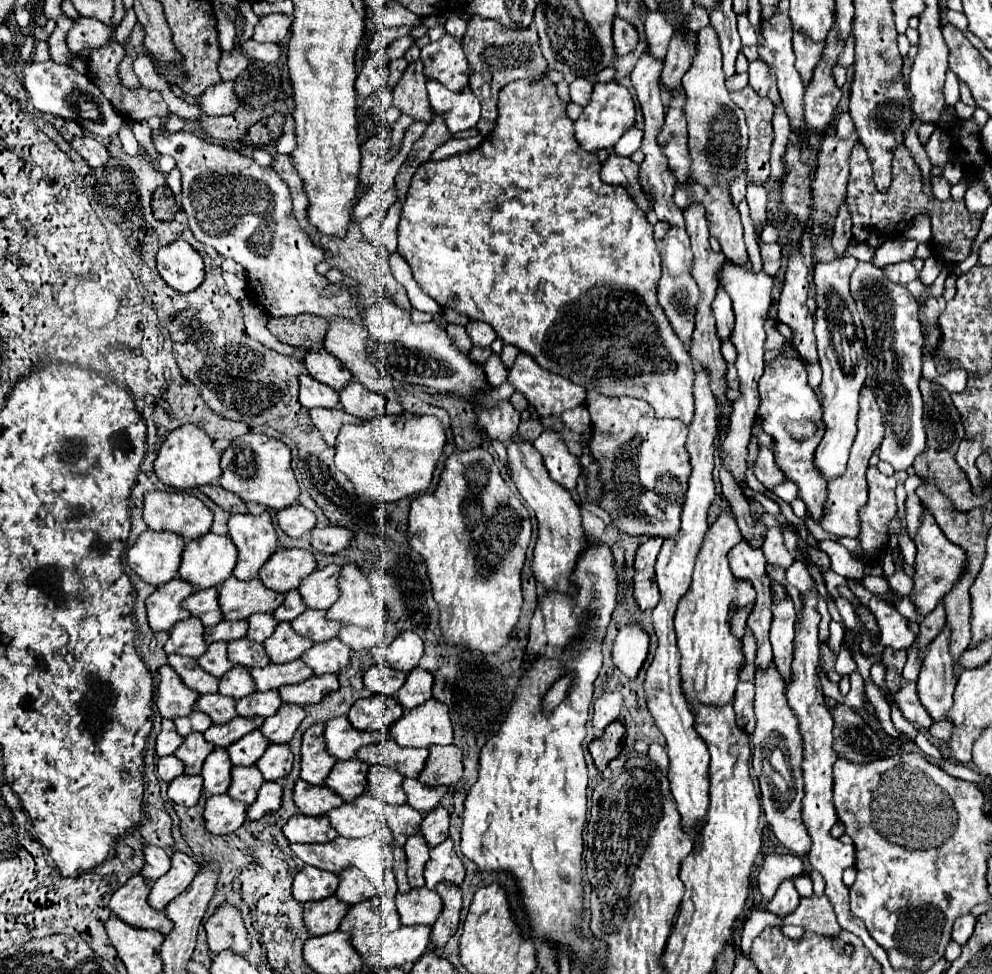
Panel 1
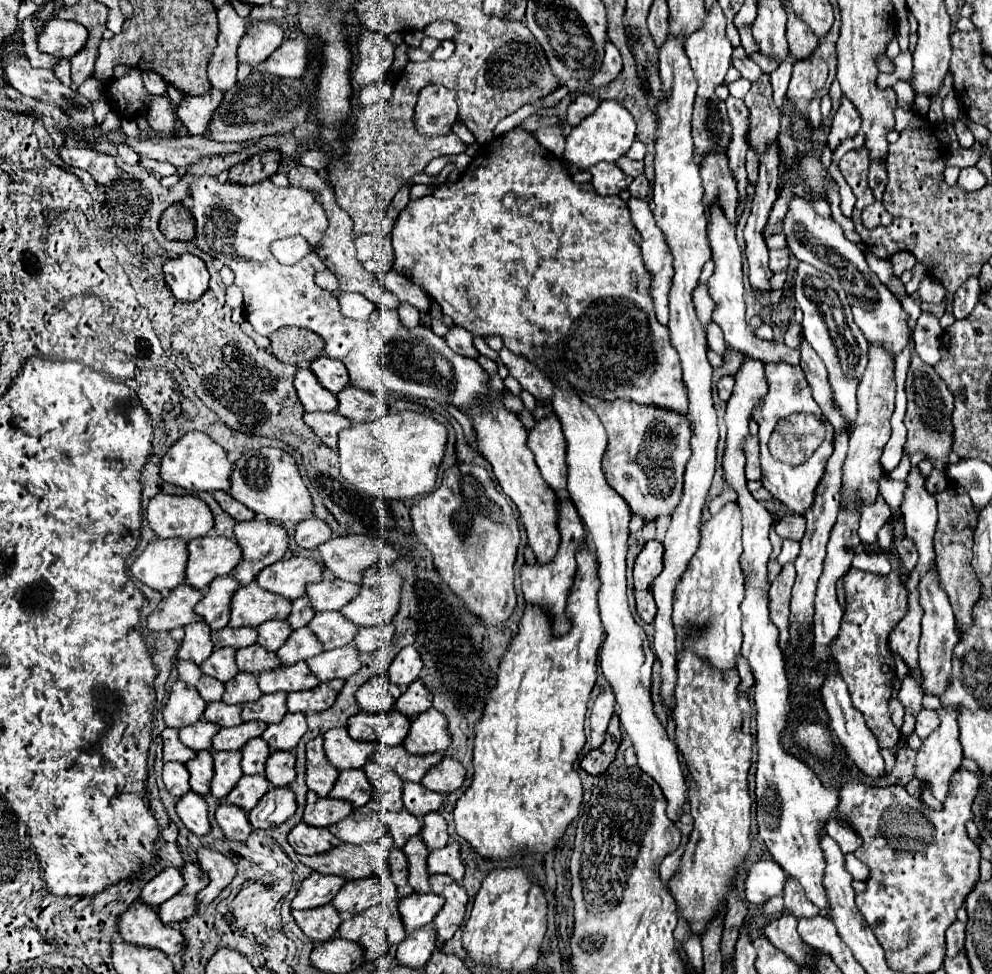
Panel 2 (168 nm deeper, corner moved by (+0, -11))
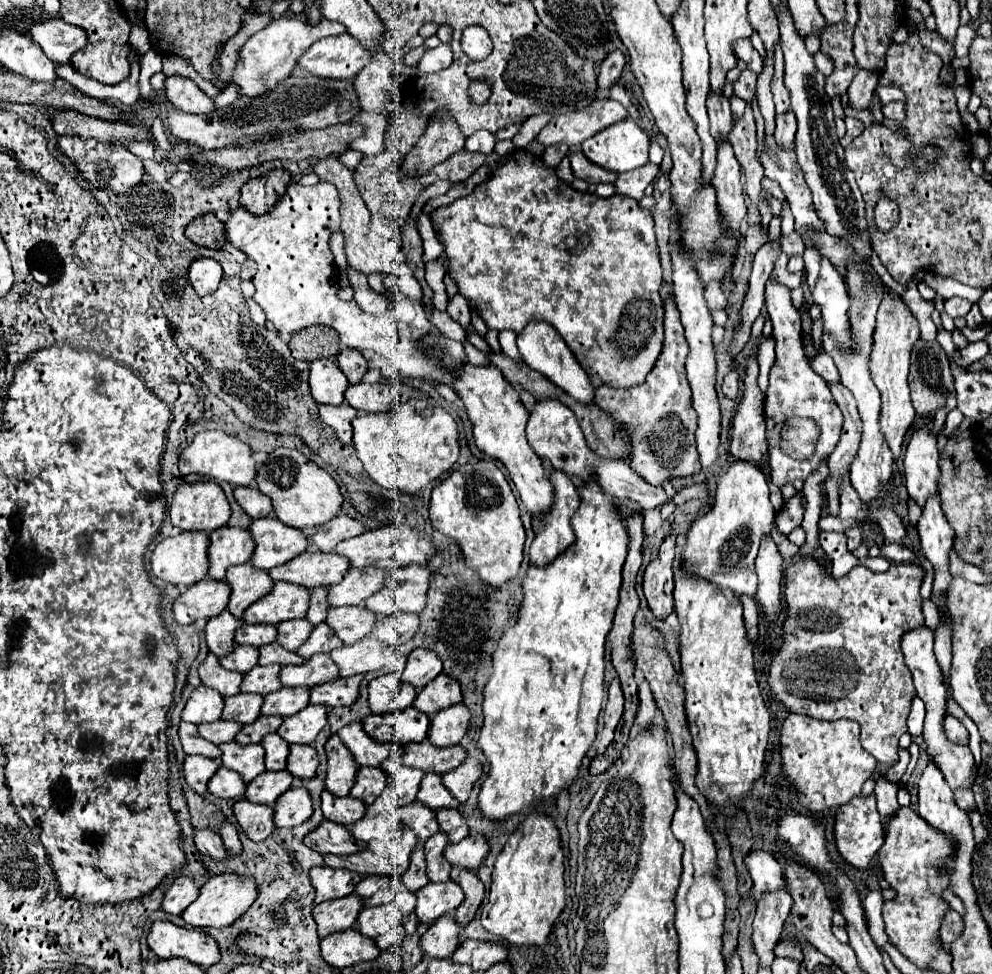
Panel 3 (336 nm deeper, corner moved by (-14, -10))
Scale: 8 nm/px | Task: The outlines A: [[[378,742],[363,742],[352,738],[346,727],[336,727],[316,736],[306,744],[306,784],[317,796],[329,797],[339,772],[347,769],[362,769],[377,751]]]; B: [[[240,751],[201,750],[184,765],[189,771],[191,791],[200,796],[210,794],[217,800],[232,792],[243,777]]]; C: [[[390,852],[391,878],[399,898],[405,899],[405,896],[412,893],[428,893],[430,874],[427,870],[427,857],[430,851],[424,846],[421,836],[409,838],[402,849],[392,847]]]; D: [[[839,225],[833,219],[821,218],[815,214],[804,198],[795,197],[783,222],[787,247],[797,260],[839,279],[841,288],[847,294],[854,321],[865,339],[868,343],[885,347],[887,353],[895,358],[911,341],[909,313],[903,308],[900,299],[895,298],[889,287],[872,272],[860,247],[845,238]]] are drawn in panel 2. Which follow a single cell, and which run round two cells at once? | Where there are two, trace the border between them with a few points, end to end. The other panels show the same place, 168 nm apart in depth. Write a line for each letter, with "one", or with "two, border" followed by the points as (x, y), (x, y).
A: two, border (324, 735), (323, 750), (325, 757), (340, 770)
B: two, border (211, 750), (210, 756), (213, 761), (213, 772), (209, 780), (210, 792)
C: two, border (402, 848), (407, 863), (407, 881), (414, 892)
D: one

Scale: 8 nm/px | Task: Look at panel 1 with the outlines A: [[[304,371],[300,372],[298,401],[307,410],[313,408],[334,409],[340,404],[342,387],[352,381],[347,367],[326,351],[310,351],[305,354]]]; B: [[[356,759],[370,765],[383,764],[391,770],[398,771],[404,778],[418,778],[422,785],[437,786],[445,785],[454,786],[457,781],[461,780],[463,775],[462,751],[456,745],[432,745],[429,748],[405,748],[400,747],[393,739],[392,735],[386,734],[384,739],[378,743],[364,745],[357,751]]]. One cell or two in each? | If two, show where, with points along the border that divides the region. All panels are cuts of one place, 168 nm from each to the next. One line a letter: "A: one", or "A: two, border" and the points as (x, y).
A: two, border (304, 371), (307, 371), (314, 378), (338, 391)
B: two, border (428, 748), (427, 756), (418, 778)

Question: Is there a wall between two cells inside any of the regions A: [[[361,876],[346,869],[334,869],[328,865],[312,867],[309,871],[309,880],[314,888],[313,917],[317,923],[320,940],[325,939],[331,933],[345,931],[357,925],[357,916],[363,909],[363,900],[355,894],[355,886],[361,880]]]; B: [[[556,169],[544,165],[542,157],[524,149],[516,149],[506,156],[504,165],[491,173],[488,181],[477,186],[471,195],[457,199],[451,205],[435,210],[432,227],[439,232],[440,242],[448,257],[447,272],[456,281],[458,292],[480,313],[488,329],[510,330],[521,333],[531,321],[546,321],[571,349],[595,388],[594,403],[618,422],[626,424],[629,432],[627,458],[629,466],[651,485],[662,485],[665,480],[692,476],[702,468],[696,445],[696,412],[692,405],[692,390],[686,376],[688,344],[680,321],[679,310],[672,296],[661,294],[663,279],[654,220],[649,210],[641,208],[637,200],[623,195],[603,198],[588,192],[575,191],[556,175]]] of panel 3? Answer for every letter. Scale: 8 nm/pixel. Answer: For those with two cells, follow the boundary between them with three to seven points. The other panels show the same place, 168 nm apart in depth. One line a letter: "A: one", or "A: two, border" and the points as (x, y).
A: two, border (353, 892), (342, 897), (323, 900), (314, 904)
B: two, border (663, 295), (662, 348), (644, 378), (632, 386), (618, 388), (604, 383), (595, 388)

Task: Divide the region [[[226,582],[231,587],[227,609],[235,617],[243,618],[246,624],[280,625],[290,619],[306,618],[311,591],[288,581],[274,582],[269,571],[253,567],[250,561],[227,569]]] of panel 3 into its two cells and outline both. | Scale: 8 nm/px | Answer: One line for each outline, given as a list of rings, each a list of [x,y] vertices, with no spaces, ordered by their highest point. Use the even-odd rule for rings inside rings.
[[[250,561],[227,569],[226,582],[231,587],[227,609],[235,617],[242,618],[243,612],[261,597],[273,590],[274,581],[269,571],[253,567]]]
[[[288,581],[274,582],[273,590],[243,612],[246,624],[280,625],[290,619],[306,618],[311,591]]]

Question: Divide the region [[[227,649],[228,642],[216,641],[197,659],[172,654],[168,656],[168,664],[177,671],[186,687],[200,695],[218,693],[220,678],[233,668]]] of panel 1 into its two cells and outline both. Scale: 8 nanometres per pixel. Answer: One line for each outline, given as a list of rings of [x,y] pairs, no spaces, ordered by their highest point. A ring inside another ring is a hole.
[[[216,641],[207,646],[205,653],[197,658],[199,665],[217,678],[223,677],[233,668],[233,663],[228,658],[228,642]]]
[[[172,654],[168,656],[168,664],[177,671],[186,687],[200,695],[218,693],[220,678],[207,673],[194,657]]]

